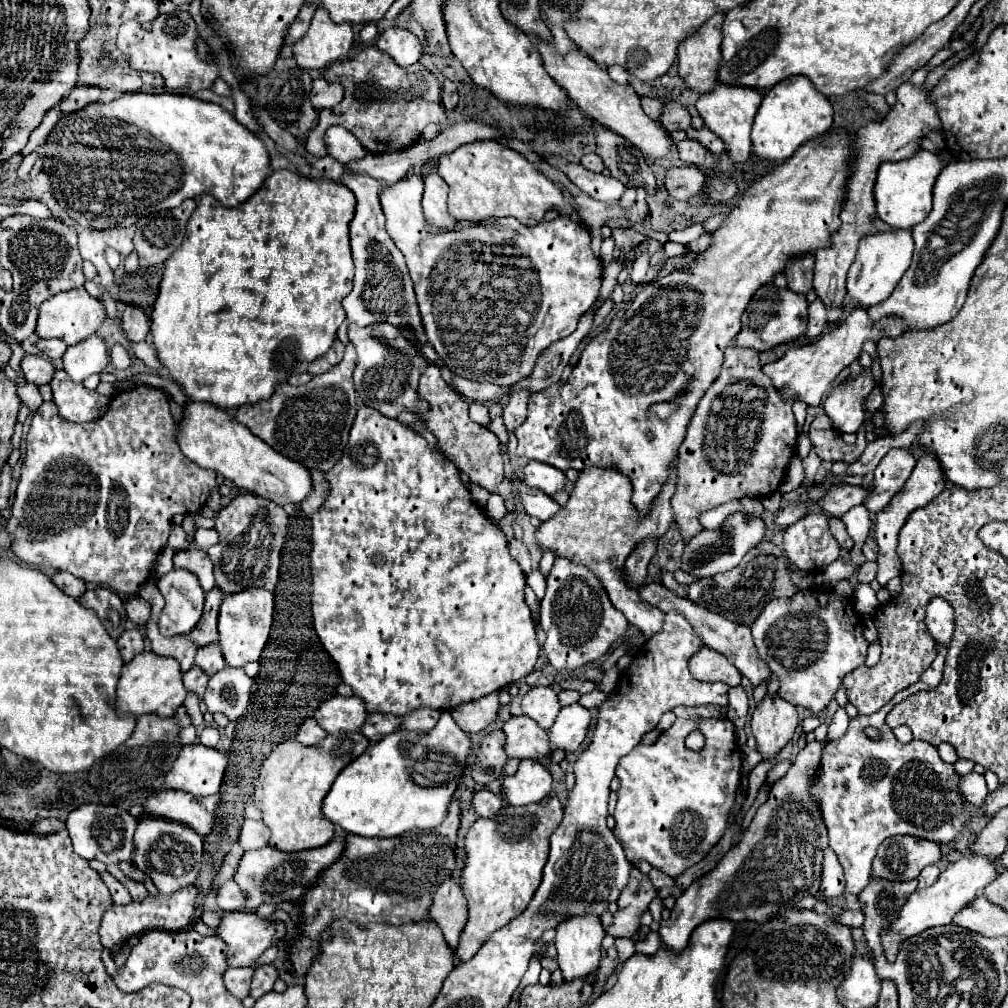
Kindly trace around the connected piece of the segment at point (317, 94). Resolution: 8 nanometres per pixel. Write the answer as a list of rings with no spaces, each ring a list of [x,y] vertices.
[[[323,78],[313,82],[313,90],[311,90],[311,104],[321,110],[321,108],[331,108],[335,104],[339,104],[339,100],[343,100],[343,88],[339,88],[339,84],[327,84]]]

